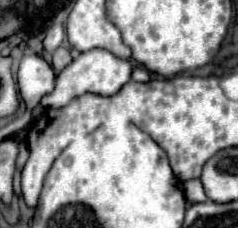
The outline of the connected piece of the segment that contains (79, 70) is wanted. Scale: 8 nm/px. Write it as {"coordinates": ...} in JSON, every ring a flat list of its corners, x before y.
{"coordinates":[[90,50,90,52,82,52,70,66,66,66,66,70,62,70,56,76,56,88,52,94,48,94,46,98,42,98,42,106,44,108,62,108,66,106,72,98,82,96,86,92,92,94,100,94,100,96,114,96,124,84,128,84,132,78,132,64,128,60,122,60,118,56,114,56,108,50]]}

